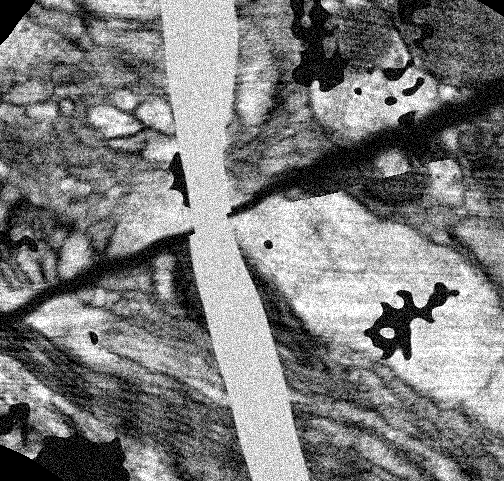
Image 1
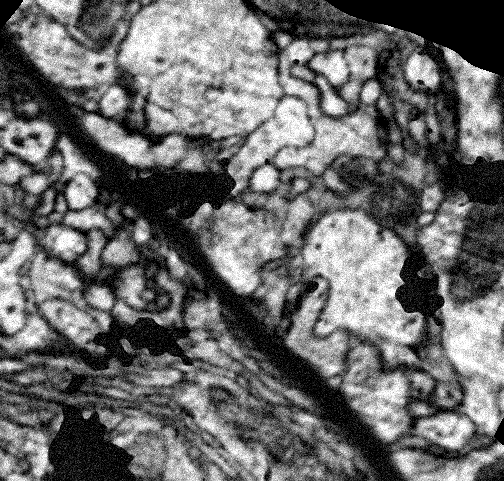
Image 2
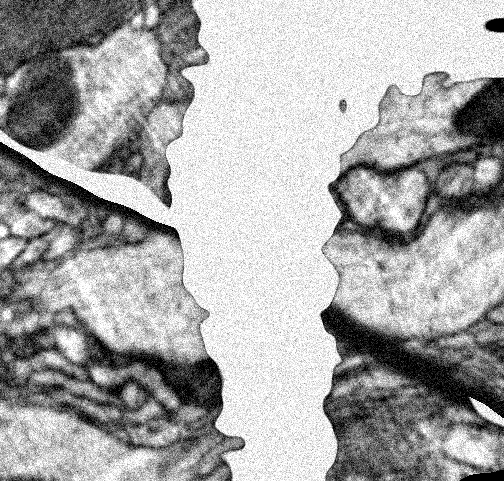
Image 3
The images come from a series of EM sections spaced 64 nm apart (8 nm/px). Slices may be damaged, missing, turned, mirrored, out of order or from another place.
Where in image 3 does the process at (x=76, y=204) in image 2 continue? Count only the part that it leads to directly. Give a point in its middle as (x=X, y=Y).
(x=74, y=342)

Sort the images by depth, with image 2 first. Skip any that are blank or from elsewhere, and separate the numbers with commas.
2, 1, 3

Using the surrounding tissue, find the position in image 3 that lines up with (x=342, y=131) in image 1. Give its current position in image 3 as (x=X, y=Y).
(x=114, y=149)

